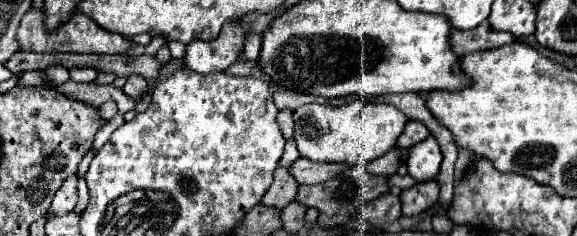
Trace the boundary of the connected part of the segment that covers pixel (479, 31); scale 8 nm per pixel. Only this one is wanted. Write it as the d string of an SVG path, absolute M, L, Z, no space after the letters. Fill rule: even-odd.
M487 20L483 24L479 24L475 30L455 30L455 32L451 32L453 50L459 56L471 54L471 52L479 52L479 50L501 48L501 46L513 44L513 42L517 42L517 38L513 34L491 30Z

